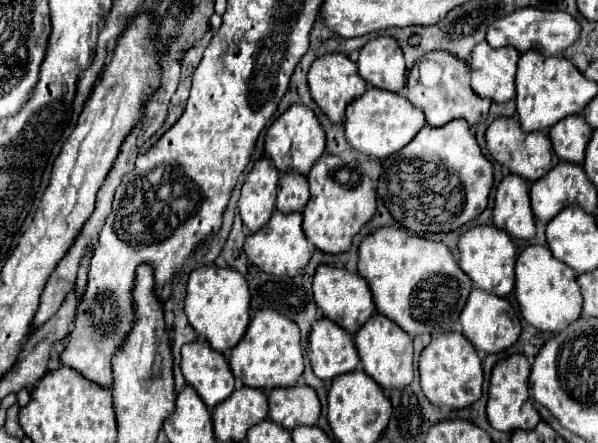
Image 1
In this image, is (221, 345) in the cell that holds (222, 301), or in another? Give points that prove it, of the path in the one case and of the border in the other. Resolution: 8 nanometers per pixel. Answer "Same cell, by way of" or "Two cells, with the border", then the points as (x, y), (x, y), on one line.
Same cell, by way of (218, 340)

